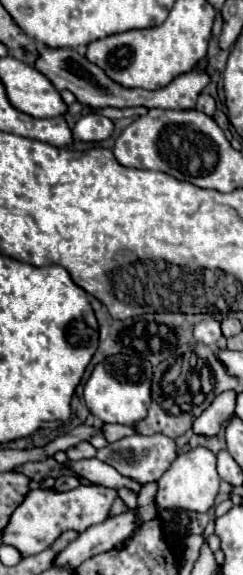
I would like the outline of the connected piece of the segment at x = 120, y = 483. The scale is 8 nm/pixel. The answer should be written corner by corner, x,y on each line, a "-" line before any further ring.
88,458
88,460
80,460
80,462
72,462
72,470
74,470
76,476
84,476
92,484
100,484
100,486
114,488
114,490
128,488
134,494
140,494
140,490
142,490
140,482
122,476
116,468
112,468
106,462
100,462
98,458

